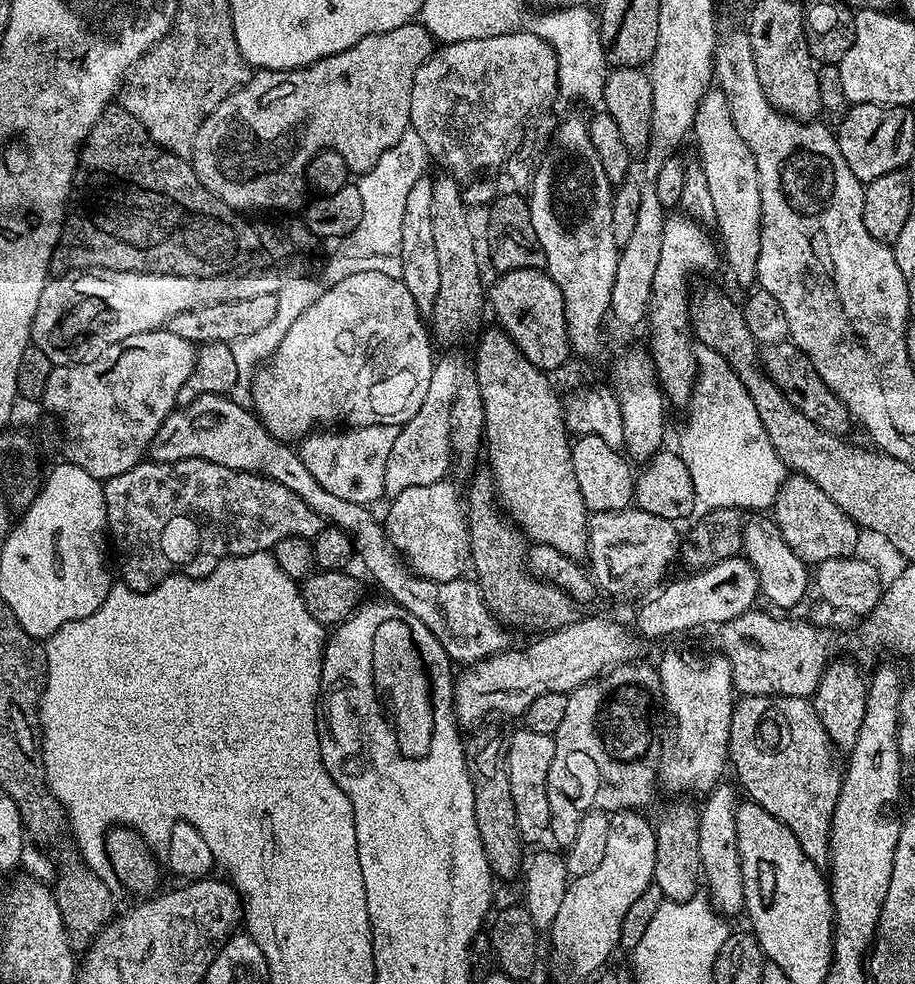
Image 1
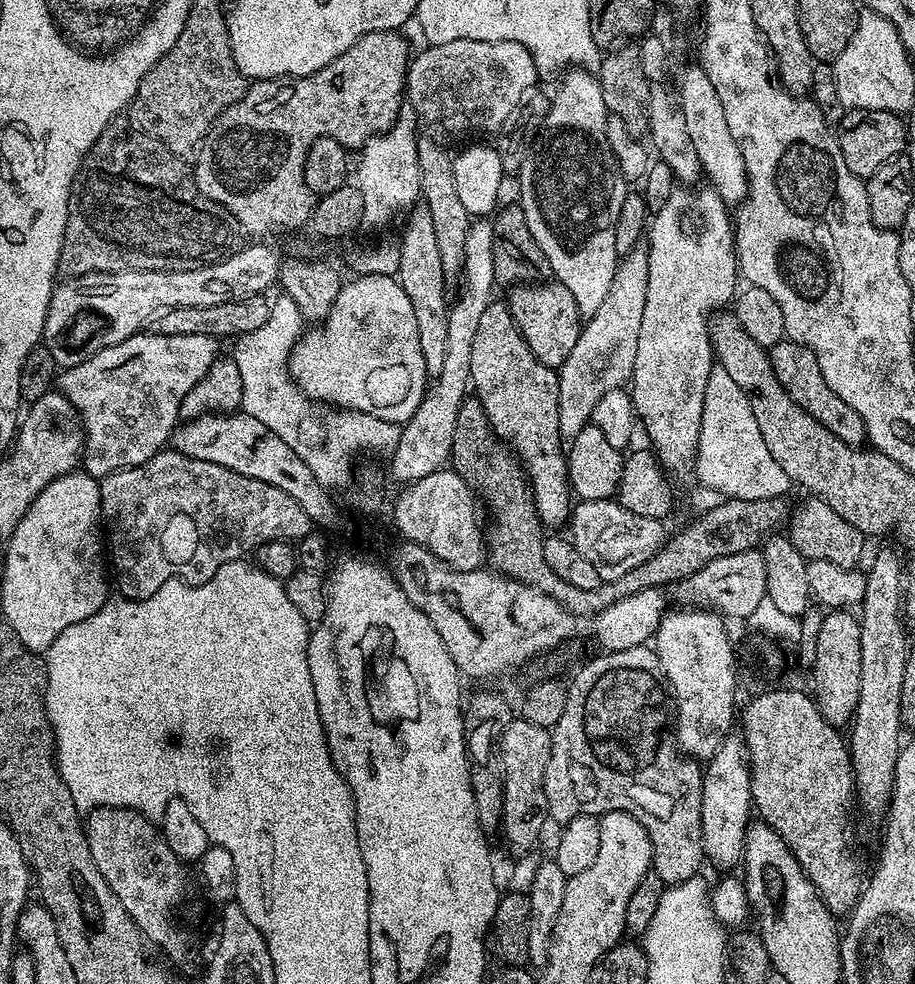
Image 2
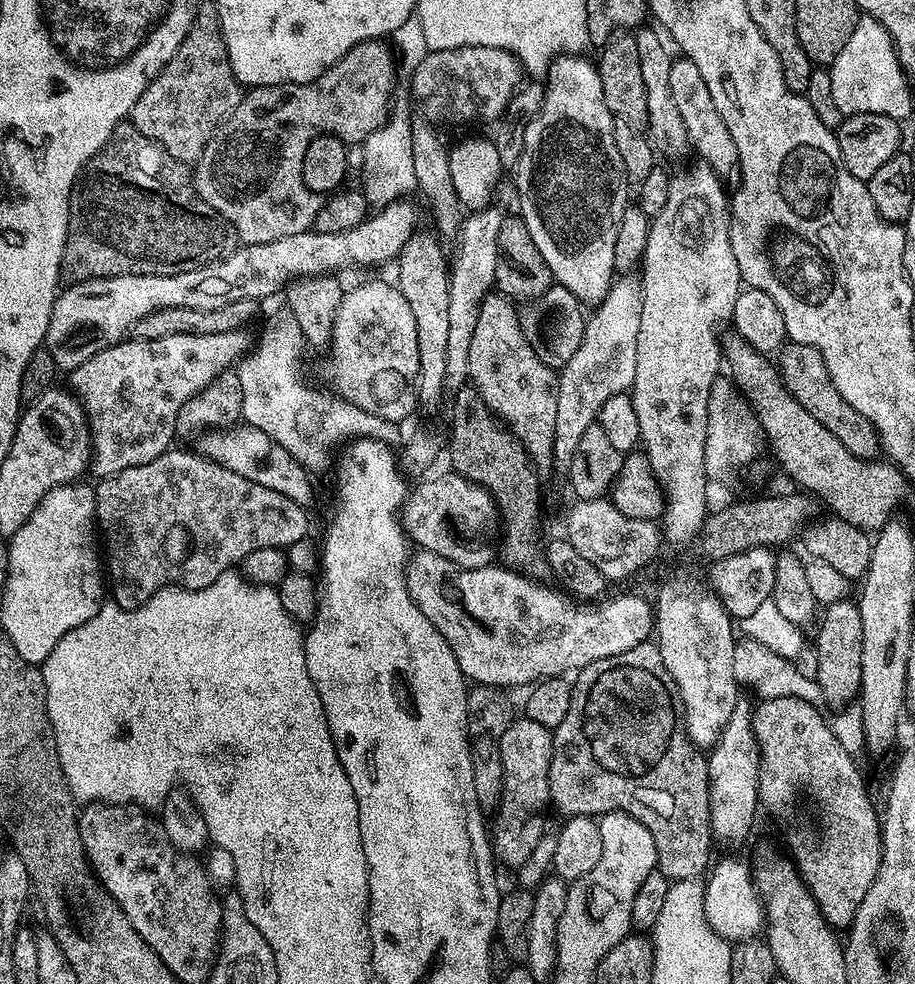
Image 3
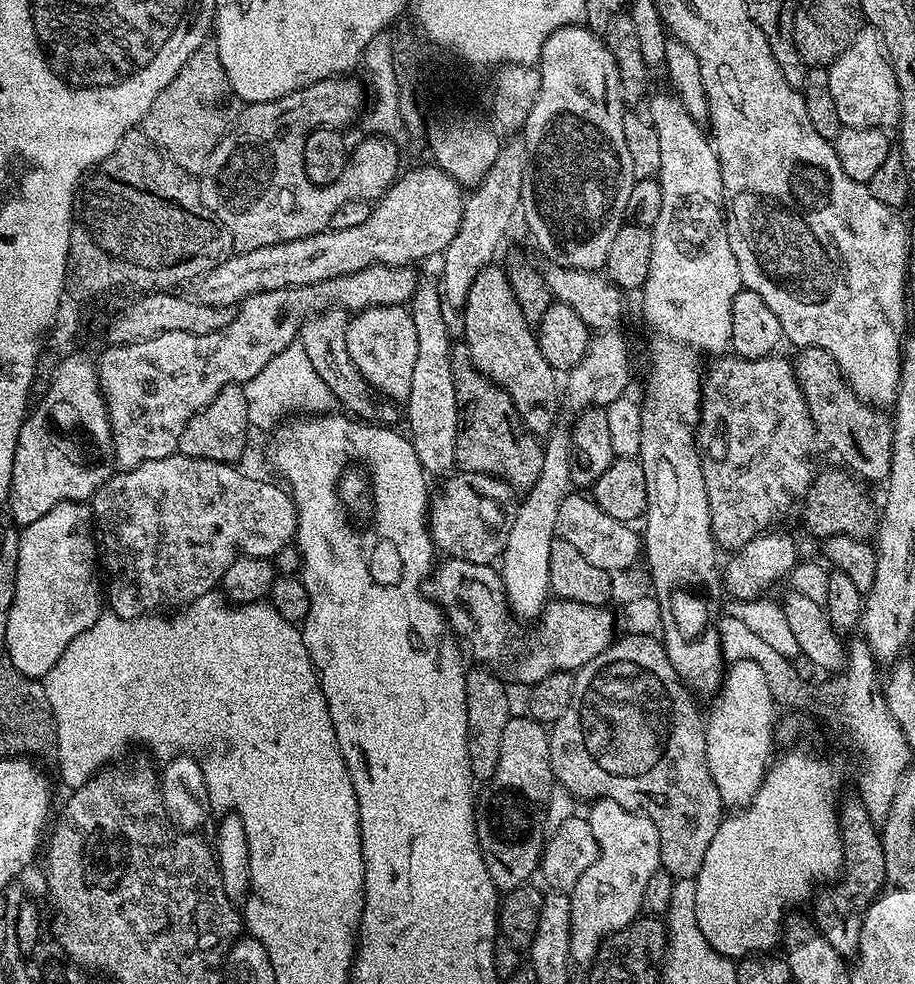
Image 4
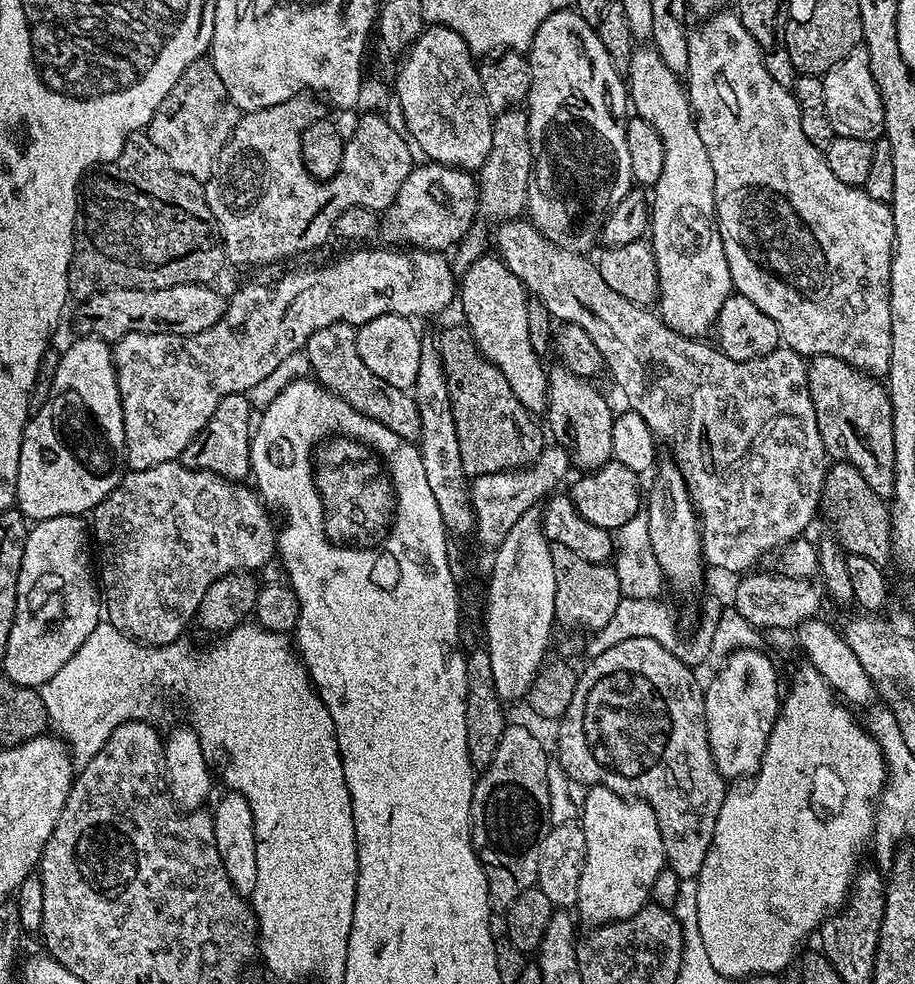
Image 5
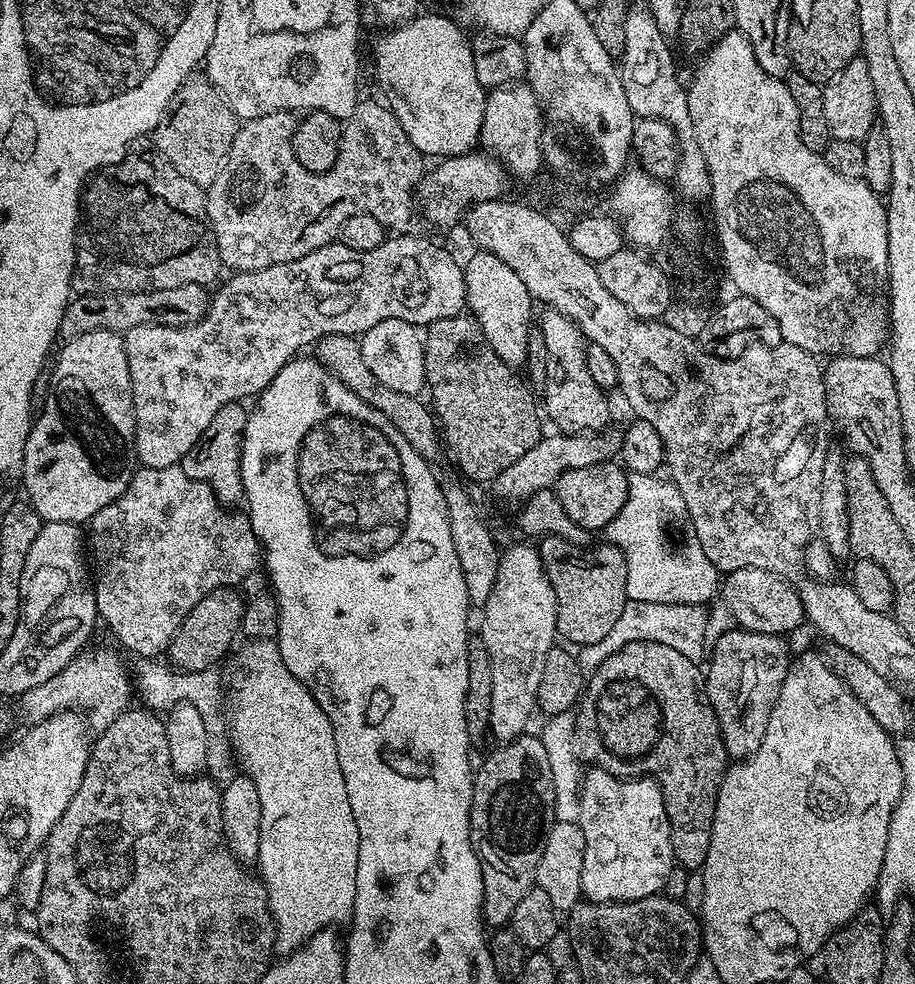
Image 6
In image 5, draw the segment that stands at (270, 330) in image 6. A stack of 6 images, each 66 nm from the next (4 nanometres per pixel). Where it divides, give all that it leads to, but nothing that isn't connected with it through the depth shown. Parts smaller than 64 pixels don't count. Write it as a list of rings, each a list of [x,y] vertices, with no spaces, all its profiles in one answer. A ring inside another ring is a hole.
[[[372,246],[357,247],[360,248],[357,252],[348,252],[345,256],[340,256],[337,260],[332,260],[329,264],[322,265],[321,268],[308,268],[305,272],[288,272],[285,276],[278,277],[273,284],[242,285],[233,296],[229,295],[227,297],[228,305],[219,322],[214,326],[210,326],[210,330],[206,330],[202,334],[175,336],[172,332],[135,332],[134,334],[126,334],[121,340],[115,341],[112,344],[112,361],[116,367],[118,390],[122,398],[122,418],[124,419],[126,450],[128,451],[126,457],[127,467],[131,471],[137,472],[138,470],[146,470],[151,464],[179,460],[182,450],[186,450],[186,446],[190,446],[190,442],[206,426],[206,422],[210,422],[210,414],[214,414],[214,406],[218,406],[218,402],[222,402],[222,398],[226,398],[235,392],[248,394],[254,386],[258,385],[258,382],[262,382],[264,378],[273,374],[274,370],[281,365],[283,359],[299,353],[304,345],[307,344],[310,334],[314,334],[314,330],[322,330],[322,326],[332,326],[334,324],[359,326],[386,314],[409,318],[432,316],[435,312],[442,311],[451,300],[453,303],[457,299],[458,280],[455,275],[452,277],[452,272],[454,273],[453,265],[450,263],[449,257],[448,260],[444,257],[447,255],[443,251],[413,248],[411,246],[368,247]]]

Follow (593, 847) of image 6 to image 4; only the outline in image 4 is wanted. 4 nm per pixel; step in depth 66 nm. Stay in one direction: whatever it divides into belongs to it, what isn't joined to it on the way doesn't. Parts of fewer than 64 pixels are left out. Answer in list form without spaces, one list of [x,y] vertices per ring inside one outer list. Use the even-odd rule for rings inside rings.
[[[597,800],[589,808],[592,809],[586,812],[586,818],[590,822],[590,830],[594,832],[600,853],[594,866],[590,866],[590,870],[586,870],[582,878],[578,878],[570,893],[570,954],[573,965],[576,966],[591,965],[600,945],[612,933],[630,926],[641,915],[642,894],[646,894],[646,885],[656,872],[661,871],[658,830],[654,830],[654,822],[650,822],[650,818],[641,816],[639,812],[626,810],[613,800]]]

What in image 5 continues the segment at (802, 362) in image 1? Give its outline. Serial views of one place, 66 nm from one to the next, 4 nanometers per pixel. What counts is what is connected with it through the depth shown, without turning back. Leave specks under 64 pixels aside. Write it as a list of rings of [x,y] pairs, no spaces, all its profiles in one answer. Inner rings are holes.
[[[816,354],[808,360],[808,389],[818,418],[824,450],[833,461],[854,466],[874,494],[888,498],[894,490],[894,418],[888,389],[877,377],[850,366],[842,358]]]

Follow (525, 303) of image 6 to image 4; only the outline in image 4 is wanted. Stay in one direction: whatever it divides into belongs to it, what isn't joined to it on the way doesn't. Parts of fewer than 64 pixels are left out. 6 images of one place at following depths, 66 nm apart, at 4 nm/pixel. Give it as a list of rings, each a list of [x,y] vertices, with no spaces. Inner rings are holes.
[[[489,266],[484,268],[474,278],[474,286],[470,286],[470,294],[462,305],[464,312],[464,336],[463,343],[468,346],[468,357],[473,366],[486,378],[490,378],[499,388],[510,396],[510,402],[514,402],[514,410],[518,410],[520,421],[530,429],[537,438],[544,438],[557,427],[556,411],[562,408],[562,388],[556,385],[558,373],[555,368],[546,362],[546,358],[540,349],[540,343],[536,340],[534,328],[527,324],[522,314],[522,306],[518,298],[514,298],[514,290],[508,281],[508,273],[502,267]]]

